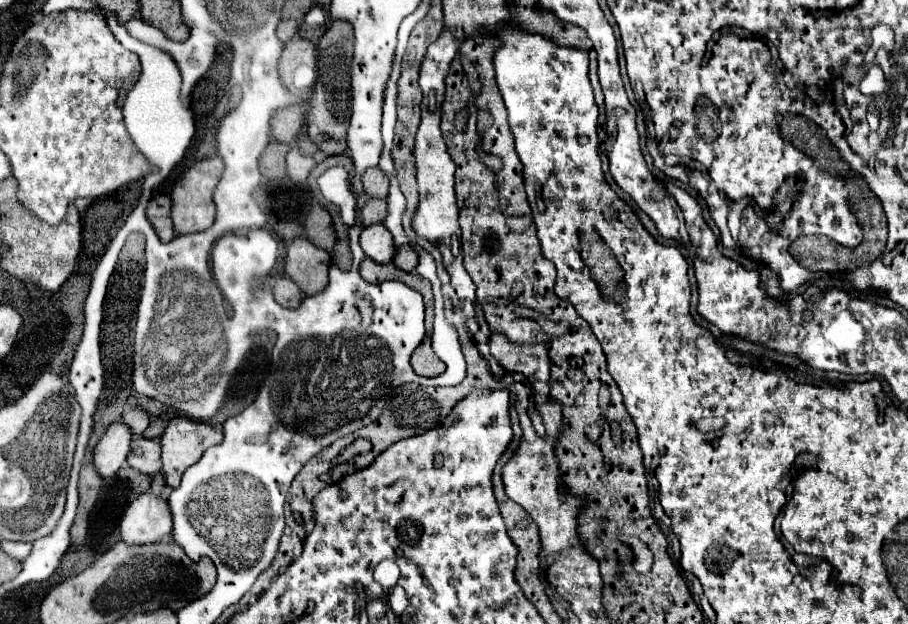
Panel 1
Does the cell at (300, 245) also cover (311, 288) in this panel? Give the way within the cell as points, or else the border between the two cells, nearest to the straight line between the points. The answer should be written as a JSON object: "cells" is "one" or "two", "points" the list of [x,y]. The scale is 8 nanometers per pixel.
{"cells":"one","points":[[309,267]]}

